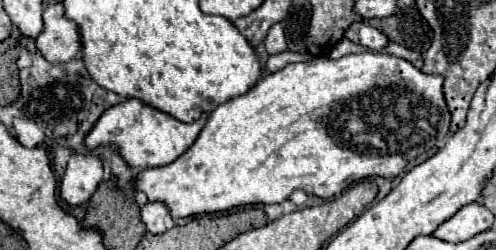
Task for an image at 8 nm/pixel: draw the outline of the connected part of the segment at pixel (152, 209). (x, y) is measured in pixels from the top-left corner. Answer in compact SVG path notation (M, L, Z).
M148 202L140 214L142 214L142 222L146 224L146 230L150 234L162 234L172 226L170 214L162 202Z

